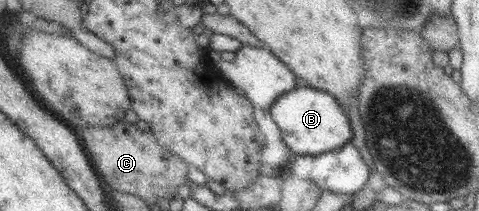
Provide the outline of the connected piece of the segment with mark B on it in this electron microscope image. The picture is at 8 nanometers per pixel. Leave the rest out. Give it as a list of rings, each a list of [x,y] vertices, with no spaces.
[[[297,86],[282,94],[270,106],[272,119],[281,131],[281,138],[294,154],[311,156],[320,155],[343,146],[351,140],[352,128],[347,111],[328,92],[307,87]]]

